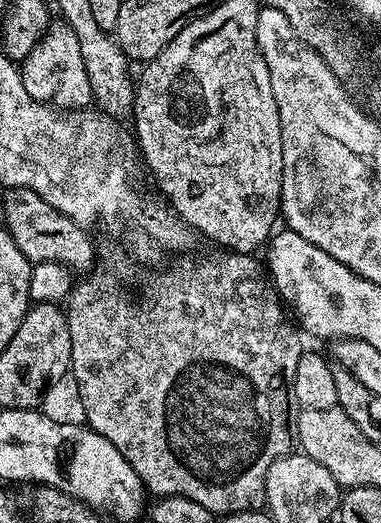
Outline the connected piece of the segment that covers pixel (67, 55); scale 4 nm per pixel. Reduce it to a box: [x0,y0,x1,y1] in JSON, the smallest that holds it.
[21,23,92,111]

